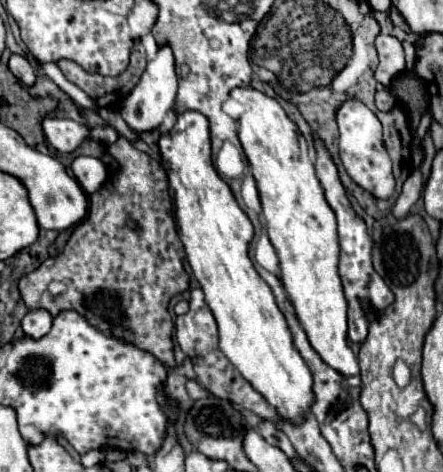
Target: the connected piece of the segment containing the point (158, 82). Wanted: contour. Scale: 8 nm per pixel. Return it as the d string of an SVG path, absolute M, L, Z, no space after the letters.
M165 46L165 48L159 48L155 60L151 60L147 64L147 70L143 72L139 84L133 88L133 92L125 98L123 106L121 106L121 116L123 120L129 124L131 130L137 130L137 132L149 132L149 130L155 130L165 114L173 108L173 102L175 102L175 96L177 96L177 76L175 76L175 60L173 60L173 54L171 50Z

